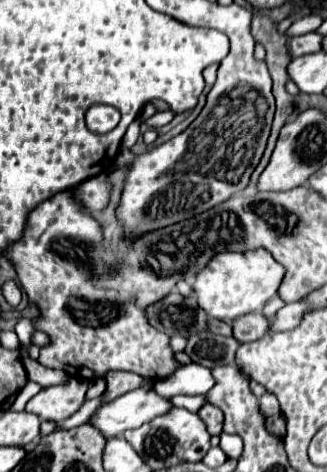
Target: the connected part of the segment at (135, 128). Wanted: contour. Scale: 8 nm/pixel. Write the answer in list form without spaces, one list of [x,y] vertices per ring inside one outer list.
[[[135,120],[135,122],[131,122],[131,126],[127,128],[121,144],[123,144],[125,148],[131,148],[131,146],[137,142],[137,138],[139,138],[139,122]]]

